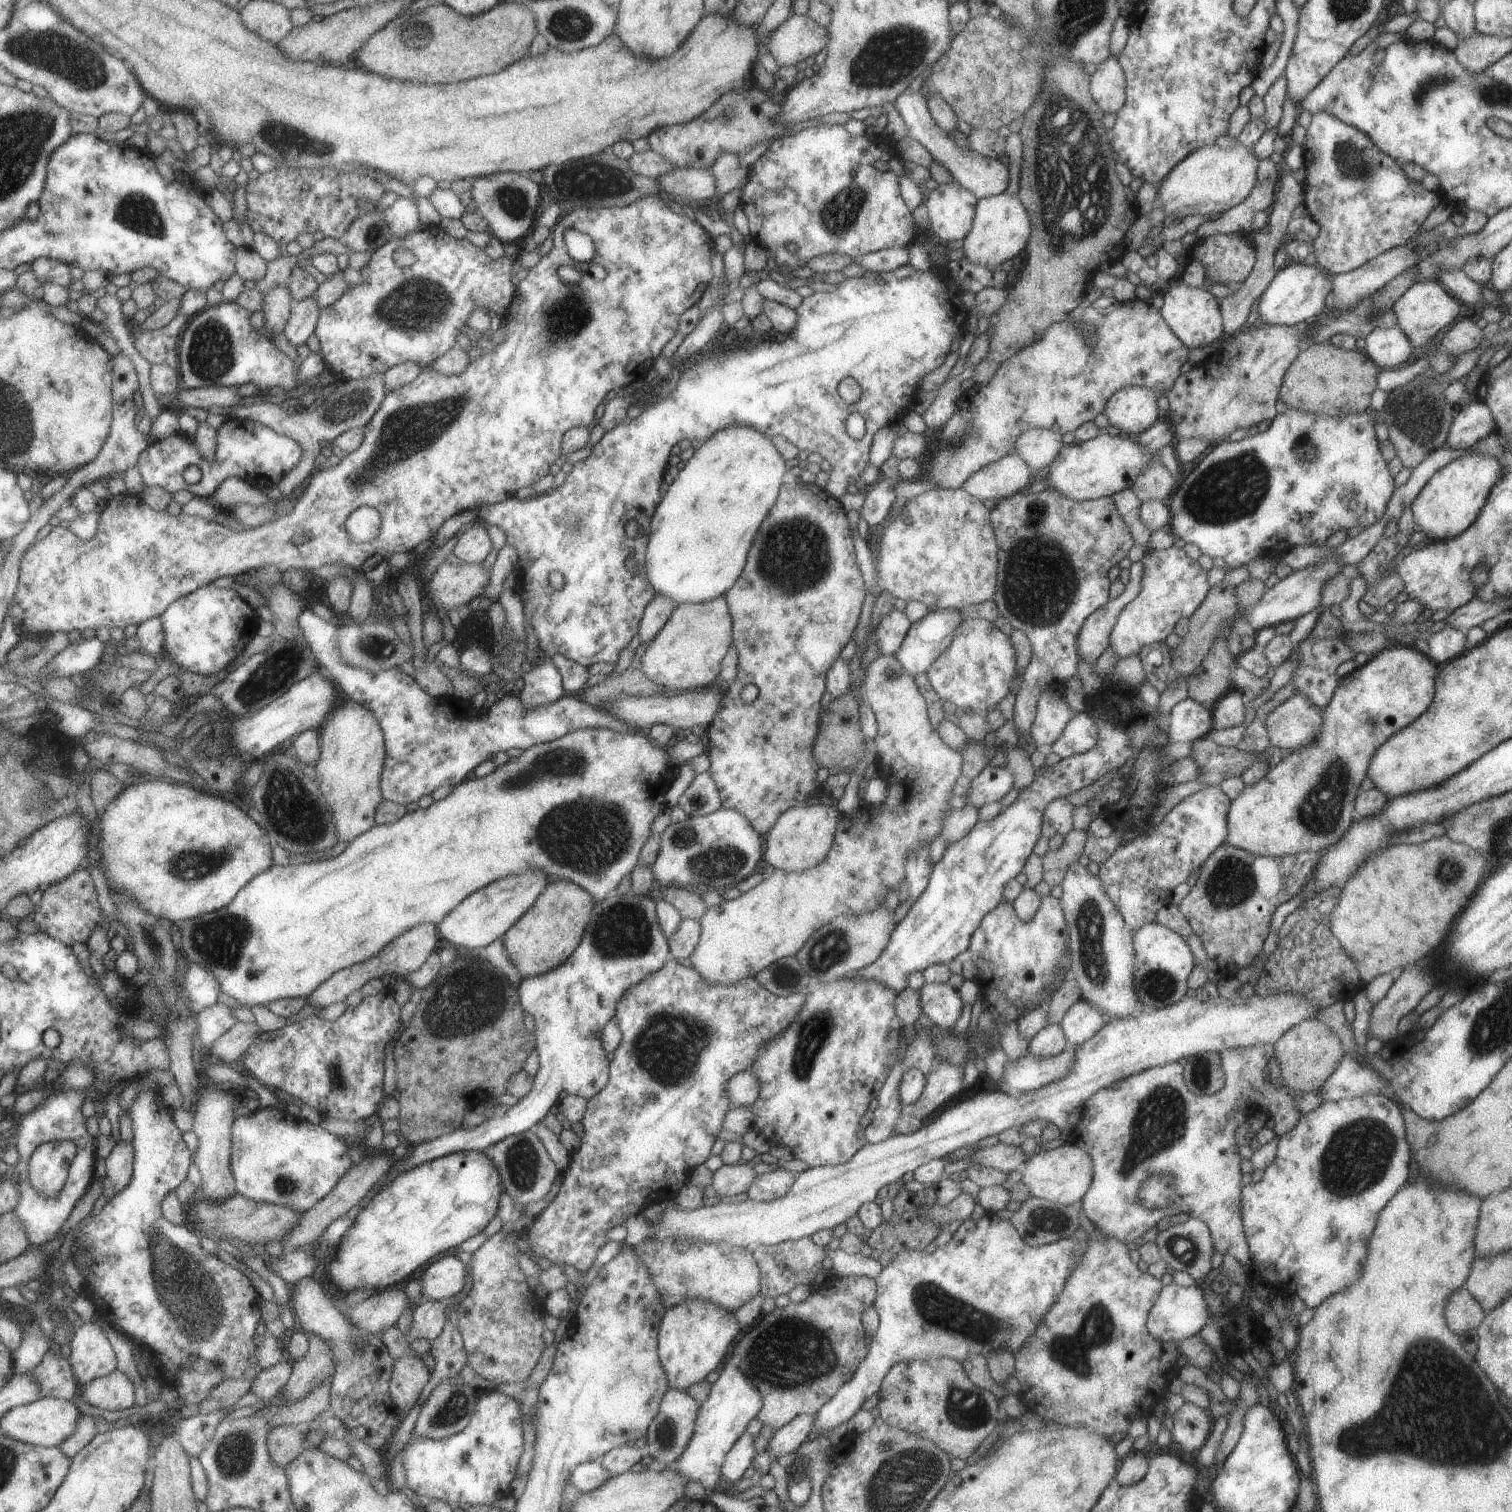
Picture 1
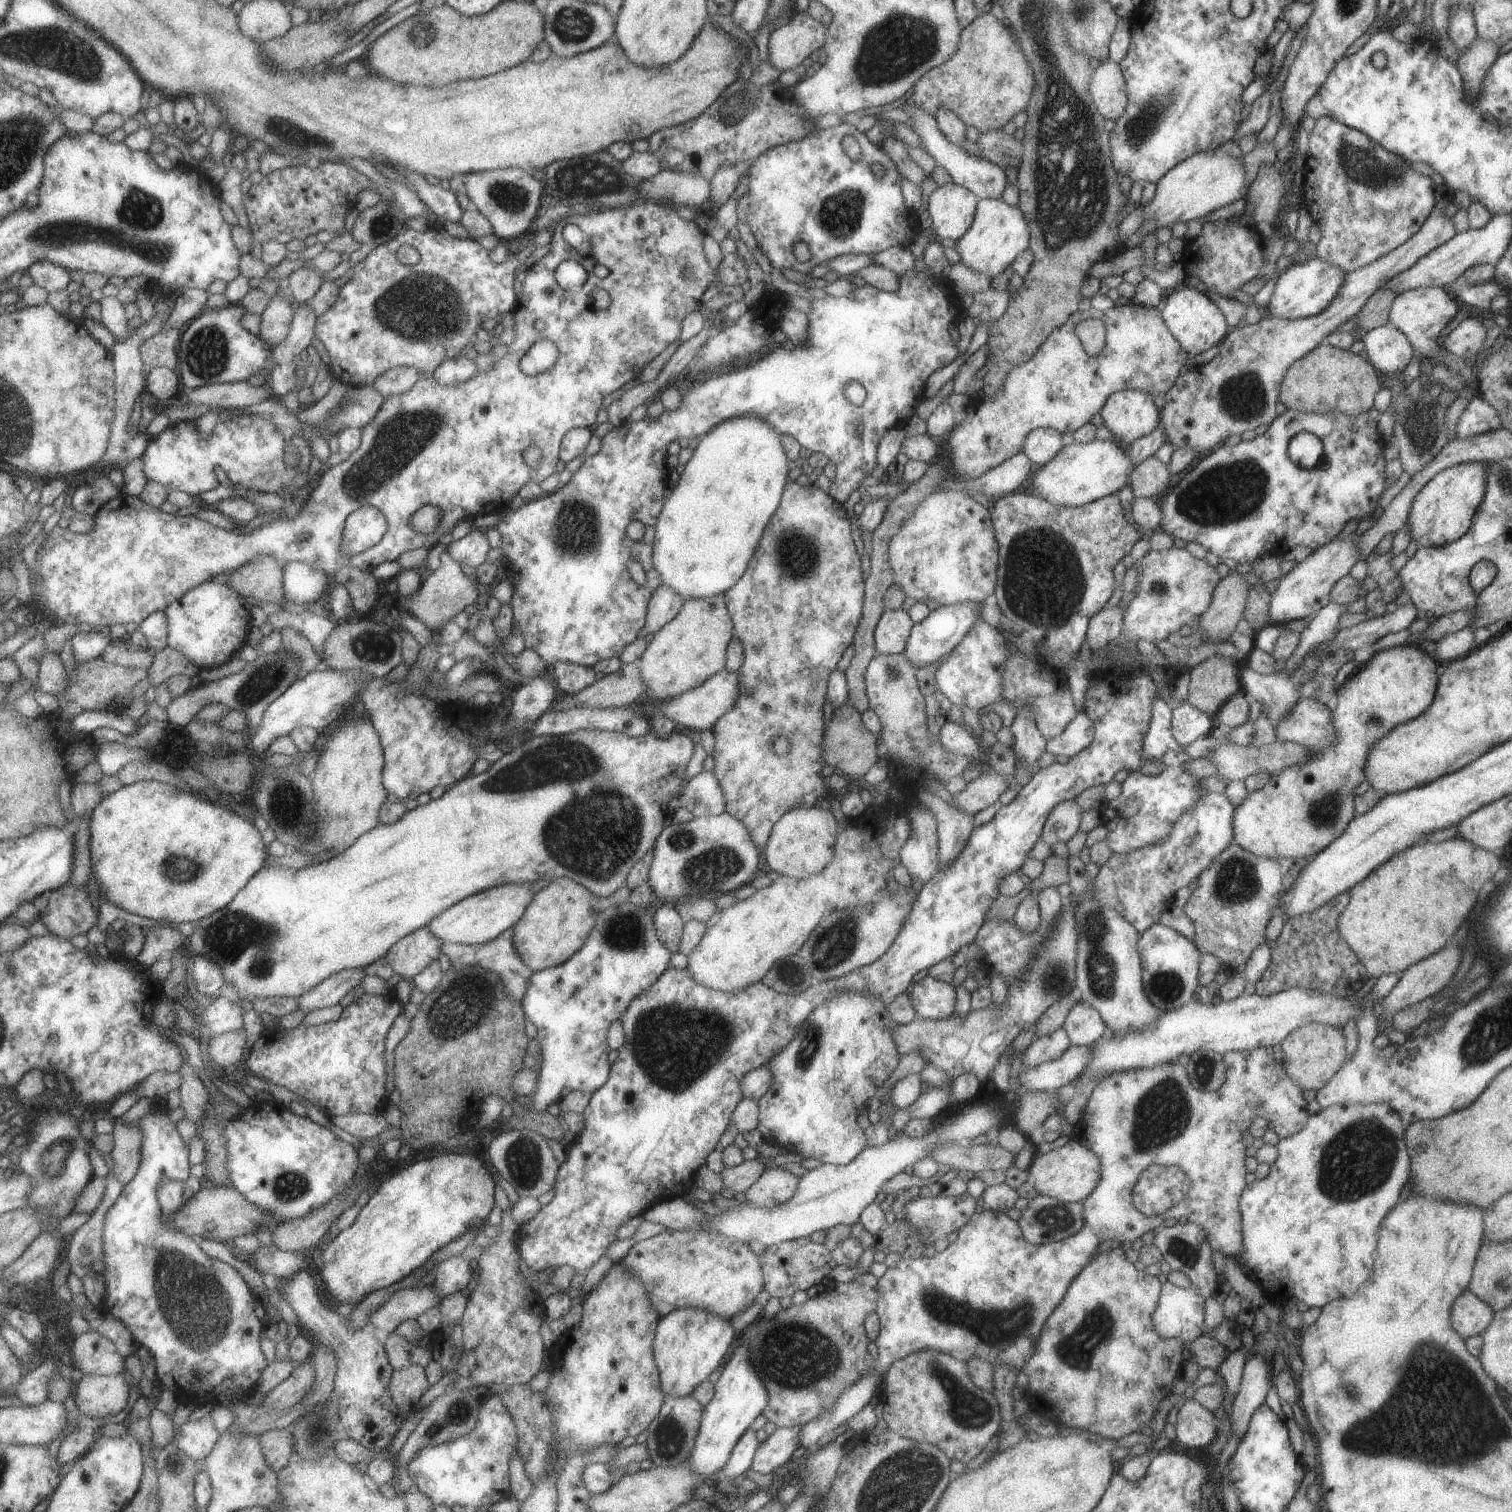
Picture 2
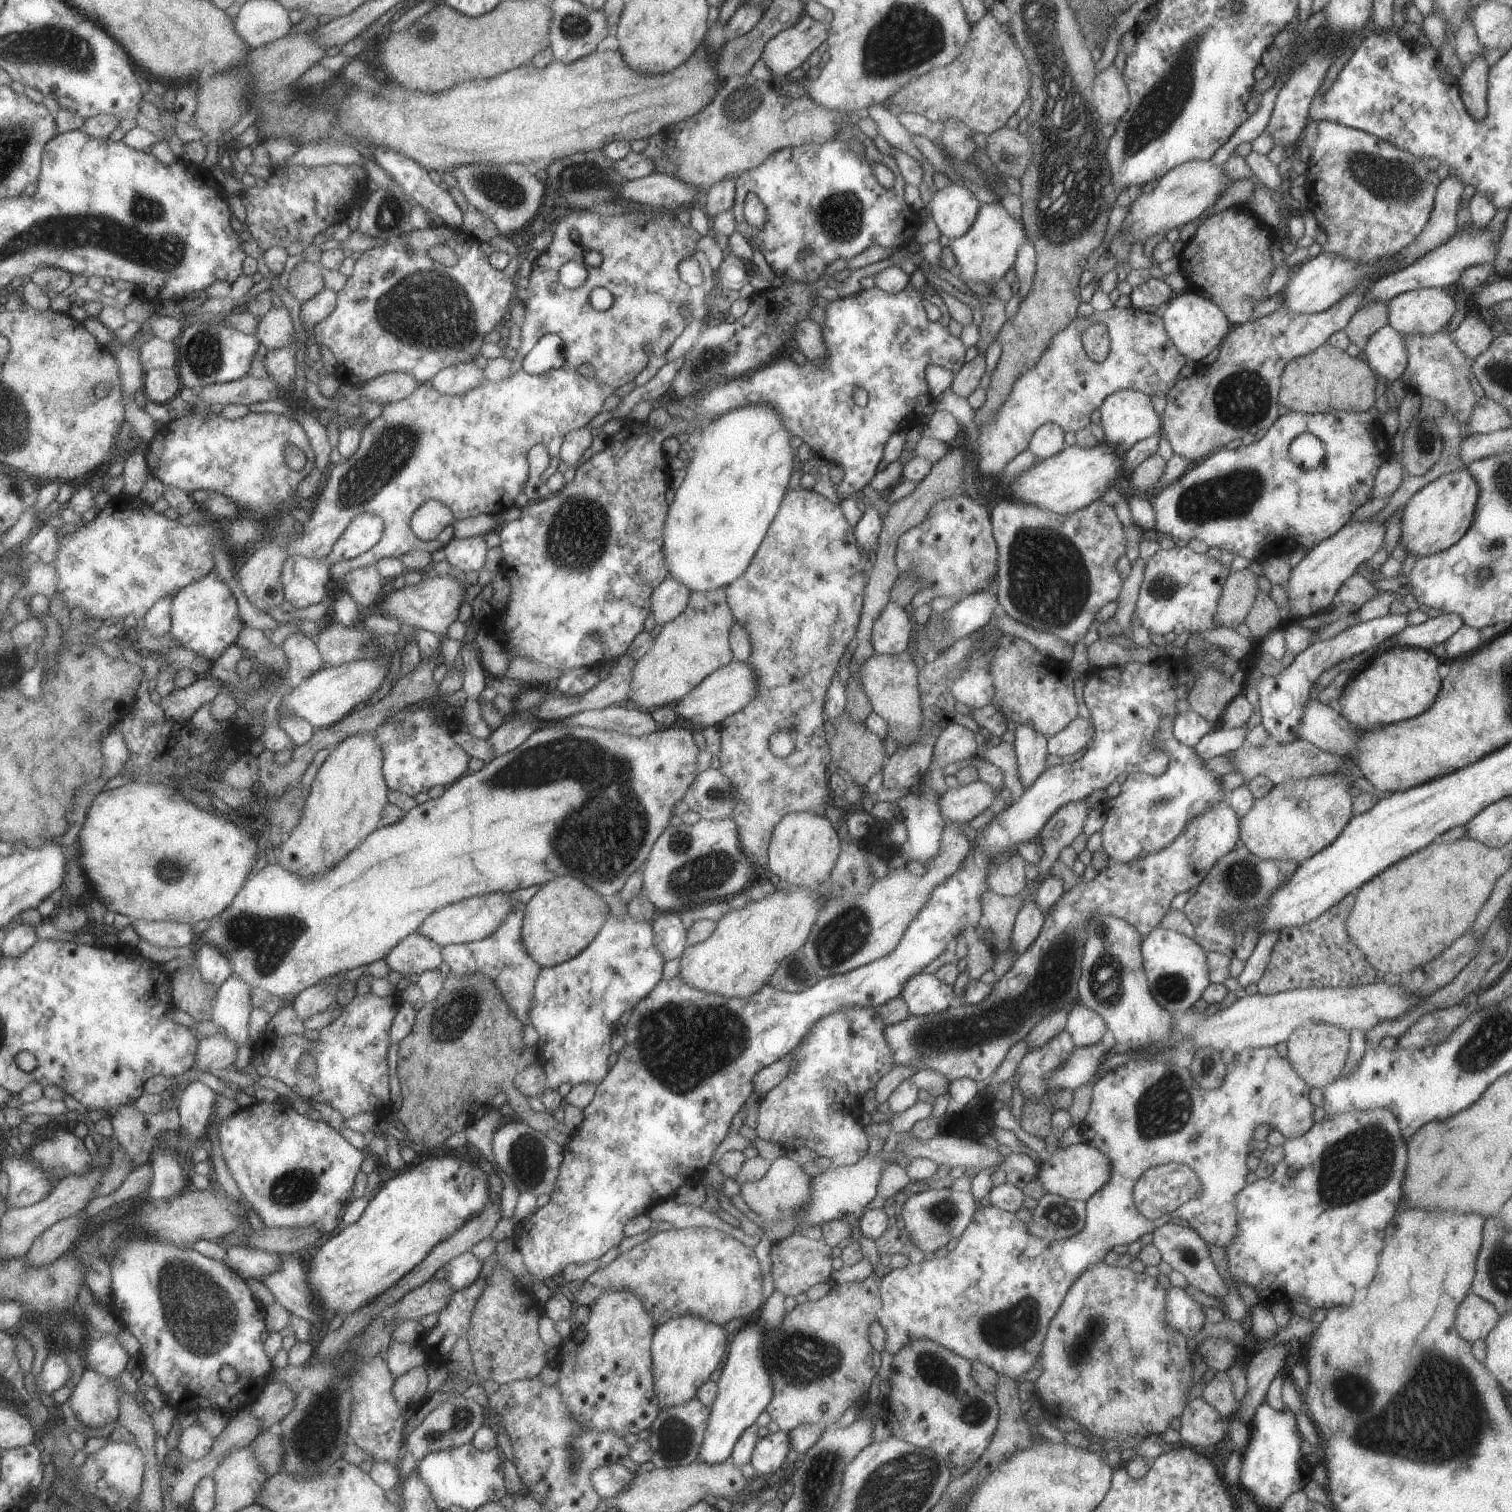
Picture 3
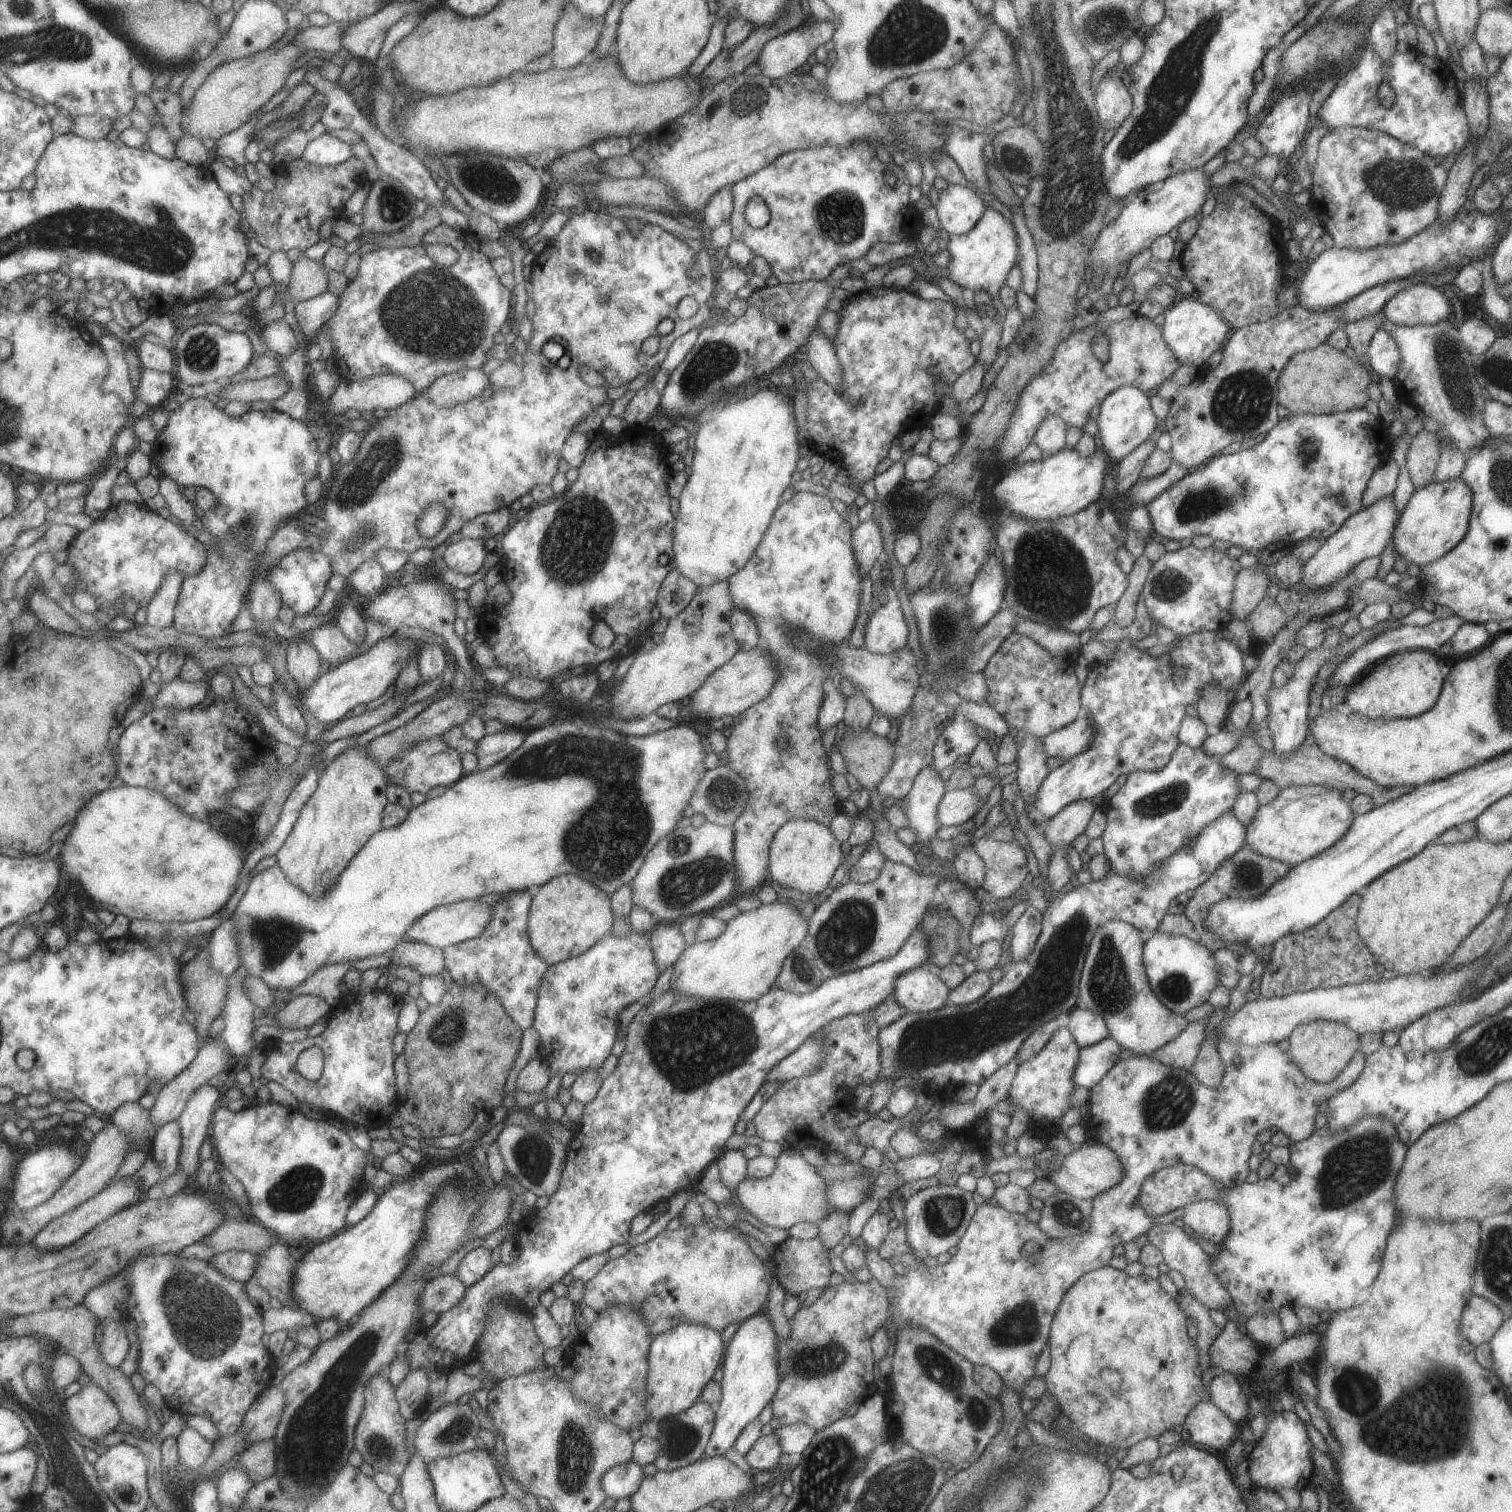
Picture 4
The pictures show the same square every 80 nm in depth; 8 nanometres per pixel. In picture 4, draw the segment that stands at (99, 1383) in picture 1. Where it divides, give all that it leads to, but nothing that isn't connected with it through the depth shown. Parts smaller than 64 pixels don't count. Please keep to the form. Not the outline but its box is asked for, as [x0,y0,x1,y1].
[64,1381,124,1442]

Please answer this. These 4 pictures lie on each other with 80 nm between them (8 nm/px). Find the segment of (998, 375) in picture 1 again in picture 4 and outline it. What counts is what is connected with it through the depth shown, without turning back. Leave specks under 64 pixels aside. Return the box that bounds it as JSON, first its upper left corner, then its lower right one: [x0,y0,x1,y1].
[994,314,1179,462]

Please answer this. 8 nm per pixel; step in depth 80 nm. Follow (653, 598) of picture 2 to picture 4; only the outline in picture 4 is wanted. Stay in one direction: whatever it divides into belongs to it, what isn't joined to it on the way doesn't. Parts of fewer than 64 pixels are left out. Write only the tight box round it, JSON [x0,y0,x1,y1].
[656,569,697,618]

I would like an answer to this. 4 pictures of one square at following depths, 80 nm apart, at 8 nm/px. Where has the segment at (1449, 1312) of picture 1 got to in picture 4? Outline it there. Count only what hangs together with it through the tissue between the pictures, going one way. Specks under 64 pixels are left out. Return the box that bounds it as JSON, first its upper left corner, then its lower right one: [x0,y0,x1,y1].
[1460,1294,1504,1347]

